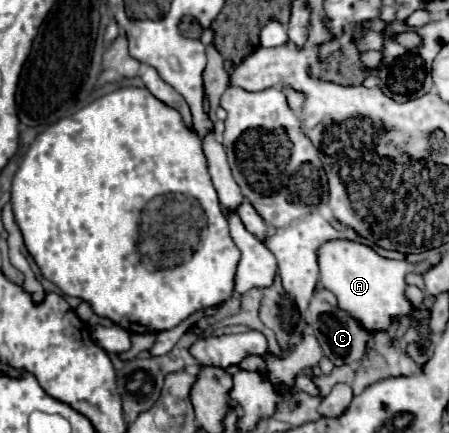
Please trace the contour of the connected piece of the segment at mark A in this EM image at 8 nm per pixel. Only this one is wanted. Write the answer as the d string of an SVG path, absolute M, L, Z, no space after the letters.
M328 240L318 250L318 286L330 290L338 298L338 306L352 318L360 320L366 330L390 330L392 316L414 316L416 320L428 318L428 312L416 310L404 296L404 276L408 264L404 260L390 260L376 254L370 246L352 240Z

